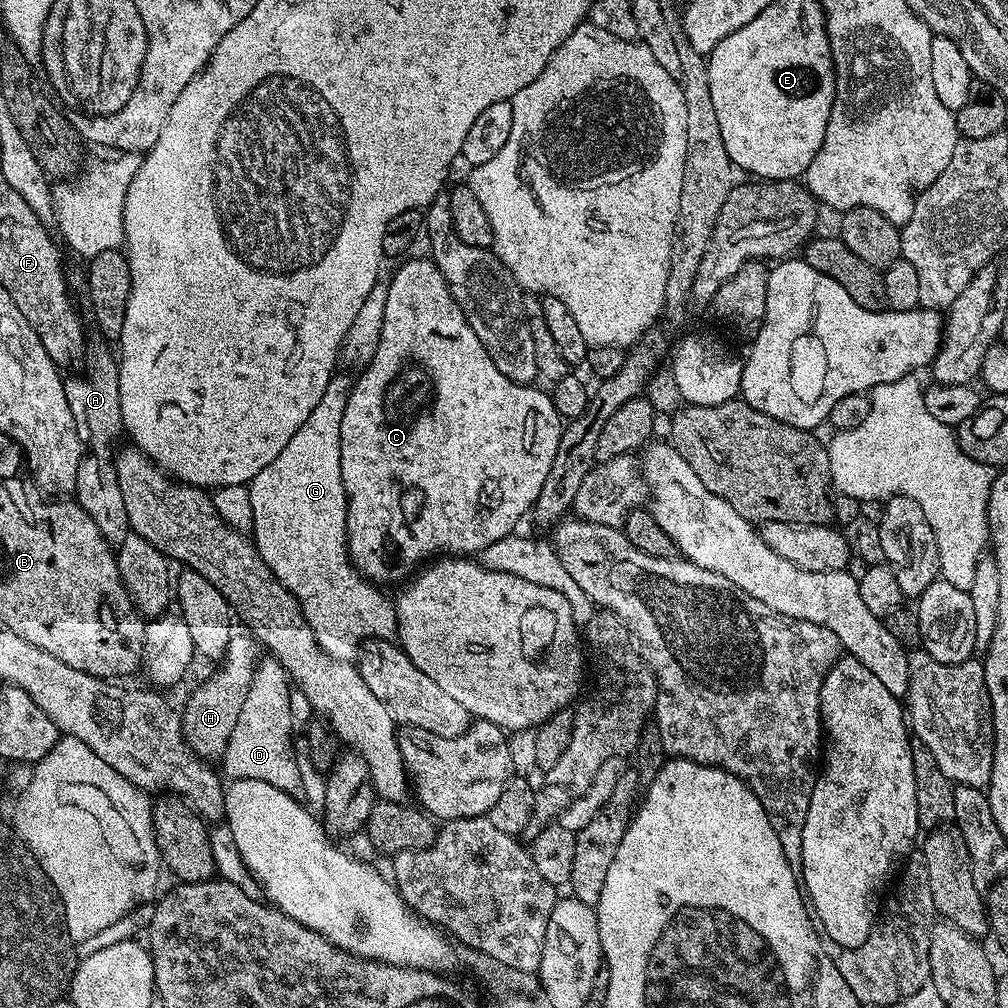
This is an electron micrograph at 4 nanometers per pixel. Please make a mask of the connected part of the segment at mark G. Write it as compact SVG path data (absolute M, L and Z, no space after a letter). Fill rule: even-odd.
M343 370L333 374L322 394L322 402L318 402L310 418L298 426L298 434L294 434L294 438L286 442L282 454L278 454L278 458L274 458L274 462L270 462L270 466L266 466L266 470L259 472L247 485L252 507L250 536L256 545L256 553L284 583L286 590L295 596L316 643L325 652L333 654L343 653L343 648L371 639L392 640L398 632L395 603L387 600L380 593L383 591L371 580L365 580L348 557L348 495L342 482L340 427L353 383L353 377L348 377Z

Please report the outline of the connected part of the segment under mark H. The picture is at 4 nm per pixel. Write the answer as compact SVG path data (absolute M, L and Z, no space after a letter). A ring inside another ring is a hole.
M233 627L232 633L229 634L229 644L224 655L218 660L220 669L209 680L202 681L189 694L188 701L185 702L184 708L182 707L180 725L184 731L184 740L194 755L205 762L219 761L230 742L230 734L234 734L238 714L242 714L242 702L246 702L250 682L258 671L256 648L258 649L258 641L247 628Z

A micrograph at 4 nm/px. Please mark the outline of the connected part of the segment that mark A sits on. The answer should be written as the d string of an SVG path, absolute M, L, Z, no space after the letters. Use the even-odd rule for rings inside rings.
M98 350L92 358L92 369L86 376L72 376L64 380L66 402L70 402L70 414L74 414L74 426L78 430L78 438L84 443L84 453L78 462L78 478L76 479L74 499L77 504L82 506L82 510L86 510L86 514L90 514L90 518L94 518L94 526L98 526L98 530L102 530L102 538L106 538L106 542L113 546L119 546L130 535L126 501L122 499L122 486L118 486L114 447L112 448L112 443L119 436L122 436L124 422L120 409L119 373L120 369L115 355Z

